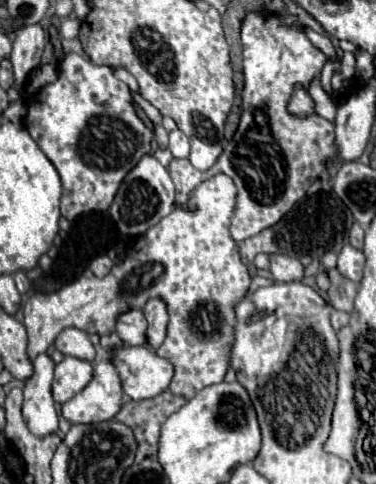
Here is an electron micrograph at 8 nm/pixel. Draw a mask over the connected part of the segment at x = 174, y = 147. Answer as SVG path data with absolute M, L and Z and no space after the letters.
M181 130L169 132L169 150L175 158L187 158L189 156L189 140Z

